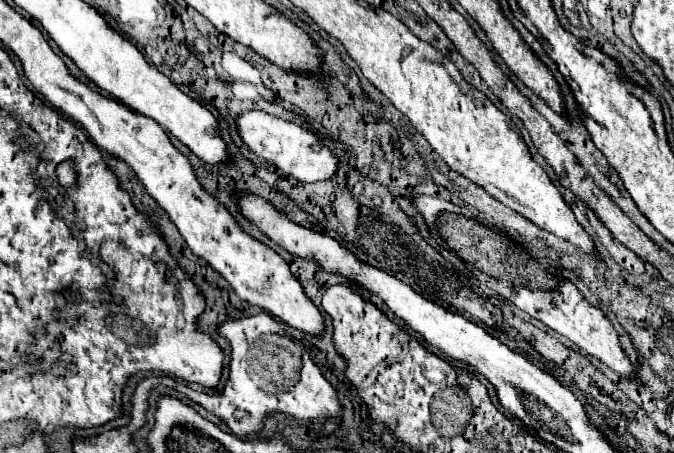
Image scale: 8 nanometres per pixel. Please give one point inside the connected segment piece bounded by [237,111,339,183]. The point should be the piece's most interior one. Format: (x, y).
(295, 150)

